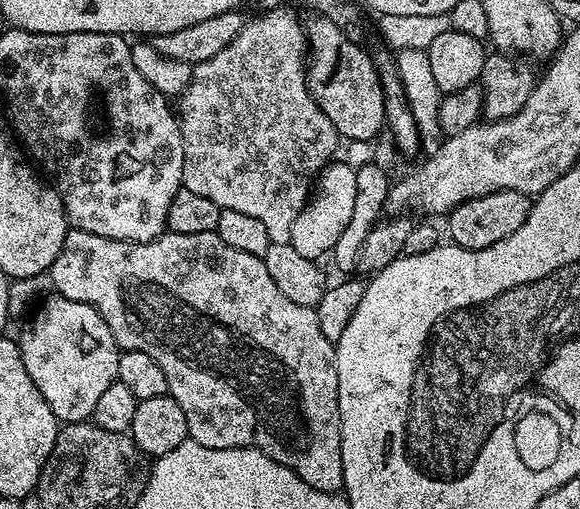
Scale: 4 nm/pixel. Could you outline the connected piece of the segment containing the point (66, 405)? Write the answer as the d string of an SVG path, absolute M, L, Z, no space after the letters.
M51 294L38 307L34 309L35 317L28 322L23 337L17 340L25 370L29 370L33 386L41 390L41 398L49 402L49 410L53 410L56 420L63 424L90 421L101 394L116 383L121 349L109 326L105 326L105 318L101 318L93 306Z

